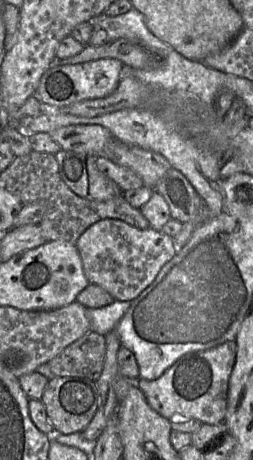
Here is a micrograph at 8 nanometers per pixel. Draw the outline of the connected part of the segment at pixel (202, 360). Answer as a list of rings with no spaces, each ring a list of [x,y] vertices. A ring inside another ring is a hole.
[[[227,341],[207,350],[187,353],[158,379],[138,379],[136,383],[151,408],[167,419],[197,419],[203,424],[222,423],[226,418],[229,379],[236,352],[235,341]]]

